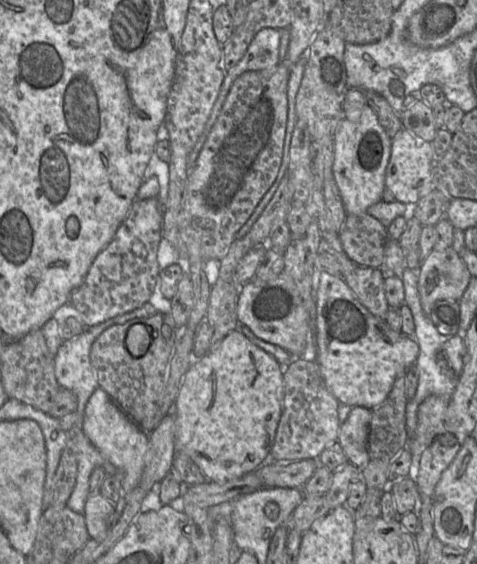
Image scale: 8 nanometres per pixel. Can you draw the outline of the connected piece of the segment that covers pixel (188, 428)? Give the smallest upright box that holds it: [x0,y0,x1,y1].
[173,329,284,483]

